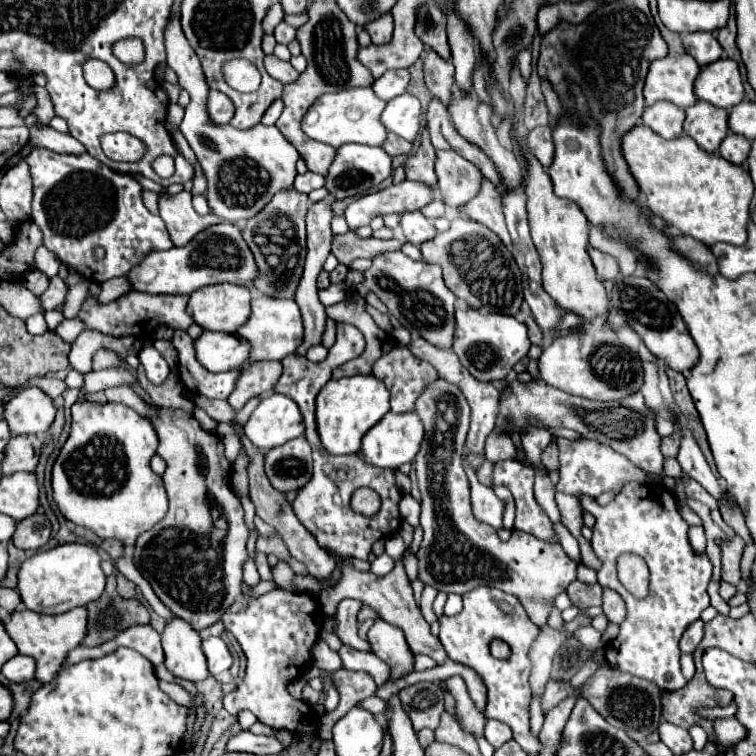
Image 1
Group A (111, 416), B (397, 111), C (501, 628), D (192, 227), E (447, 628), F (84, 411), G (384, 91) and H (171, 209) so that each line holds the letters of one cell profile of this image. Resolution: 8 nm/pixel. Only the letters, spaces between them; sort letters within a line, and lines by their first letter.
A F
B
C E
D H
G

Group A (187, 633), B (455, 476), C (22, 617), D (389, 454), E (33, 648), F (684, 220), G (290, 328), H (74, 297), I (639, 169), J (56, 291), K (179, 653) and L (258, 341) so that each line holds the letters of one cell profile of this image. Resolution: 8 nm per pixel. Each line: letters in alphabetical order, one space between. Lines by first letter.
A K
B
C E
D
F I
G L
H
J

